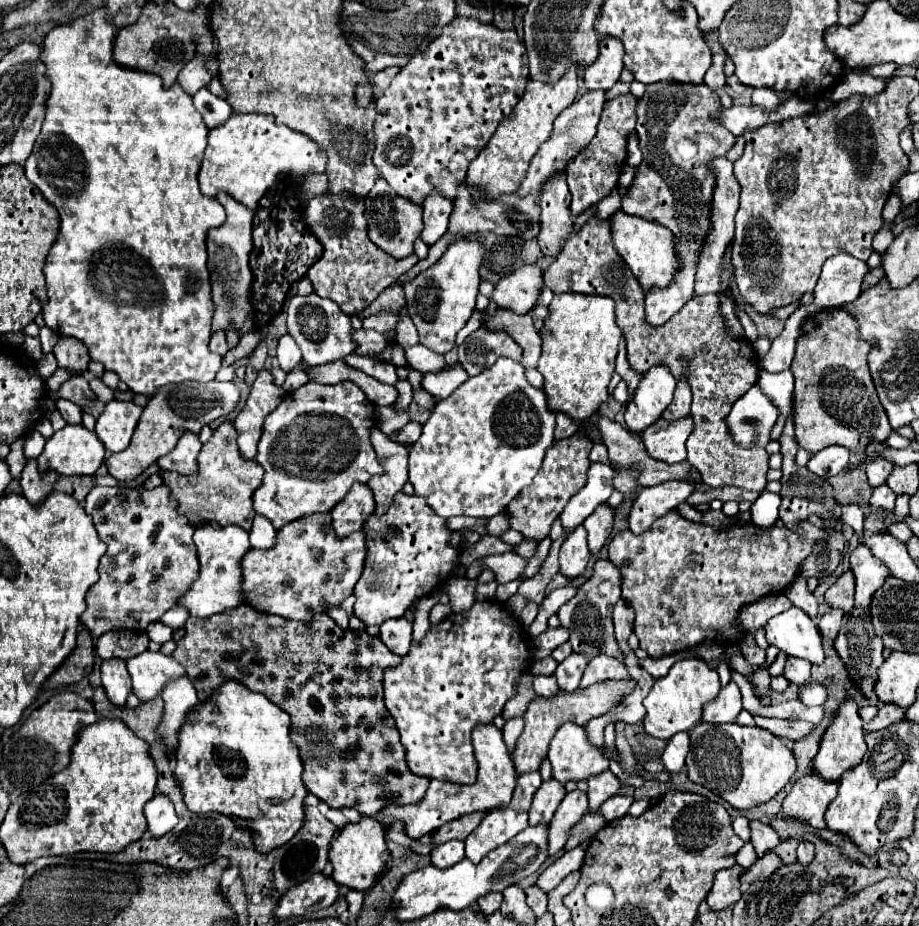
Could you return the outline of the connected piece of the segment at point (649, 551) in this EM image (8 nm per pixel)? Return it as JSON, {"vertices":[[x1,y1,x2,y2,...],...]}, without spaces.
{"vertices":[[676,509,660,517,644,537,630,533,630,529,620,531,608,545,608,559,622,571,622,599,634,609,634,633,640,639,640,647,652,657,660,659,672,655,674,651,690,649,706,639,714,639,722,645,738,643,742,633,736,627,736,613,746,605,764,595,780,593,786,589,798,575,802,561,812,555,820,539,826,539,828,533,800,521,792,531,786,525,760,529,756,525,744,527,724,527,714,529,702,523,684,519]]}

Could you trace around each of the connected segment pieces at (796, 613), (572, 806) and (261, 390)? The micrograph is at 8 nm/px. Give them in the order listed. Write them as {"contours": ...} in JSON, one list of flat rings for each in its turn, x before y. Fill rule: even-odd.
{"contours":[[[796,605,774,615,766,623,766,639,780,651,808,659,812,663,824,661,822,637,814,621]],[[576,789,566,793,564,801,560,803,560,807,556,809,552,821,550,821,550,837,548,837,548,851,550,855,558,853,566,841,568,841,568,829,572,829,572,825,576,821,580,821,580,815,584,815,584,811,588,809,588,797,584,791]],[[262,369,252,383,250,395,244,403,244,409,236,417,236,431,238,431,238,447,242,457,254,459,256,457,256,445,262,433,264,417,280,405,286,391,282,385,274,383,274,377,268,369]]]}

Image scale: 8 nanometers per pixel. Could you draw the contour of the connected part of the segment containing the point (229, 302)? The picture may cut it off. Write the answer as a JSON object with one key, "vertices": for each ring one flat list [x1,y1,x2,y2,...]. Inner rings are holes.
{"vertices":[[220,191,216,199,224,205,228,219,220,227,212,227,206,233,206,249,208,249,208,269,212,279,212,299,214,299,214,321,212,329,226,329,230,323,234,323,240,331,248,325,252,325,252,307,250,307,250,283,252,283,252,271,250,271,250,253,252,253,252,217,254,211,244,209,238,201,232,201,228,193]]}

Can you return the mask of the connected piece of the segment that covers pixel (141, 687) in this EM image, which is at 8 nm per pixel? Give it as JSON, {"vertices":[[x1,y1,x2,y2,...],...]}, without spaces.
{"vertices":[[144,651,130,659,126,659,134,693,140,701,150,701,152,697,160,695,164,683,172,677,184,675,184,667,180,667,172,657,156,651]]}

